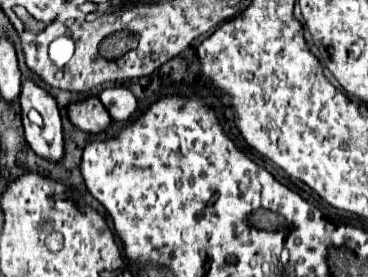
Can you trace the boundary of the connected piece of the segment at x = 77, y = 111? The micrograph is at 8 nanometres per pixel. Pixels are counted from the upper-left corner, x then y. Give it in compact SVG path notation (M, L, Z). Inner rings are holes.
M88 97L68 105L68 119L86 133L100 133L110 125L110 115L98 97Z

